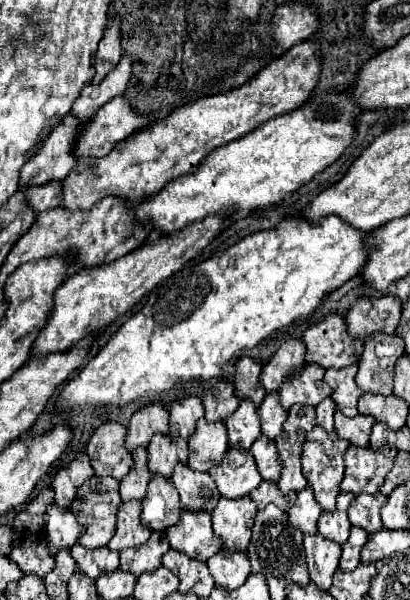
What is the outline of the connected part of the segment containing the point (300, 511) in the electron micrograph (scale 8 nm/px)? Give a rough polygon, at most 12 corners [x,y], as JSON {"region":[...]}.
{"region":[[310,486],[288,510],[290,524],[304,534],[318,532],[322,506]]}

